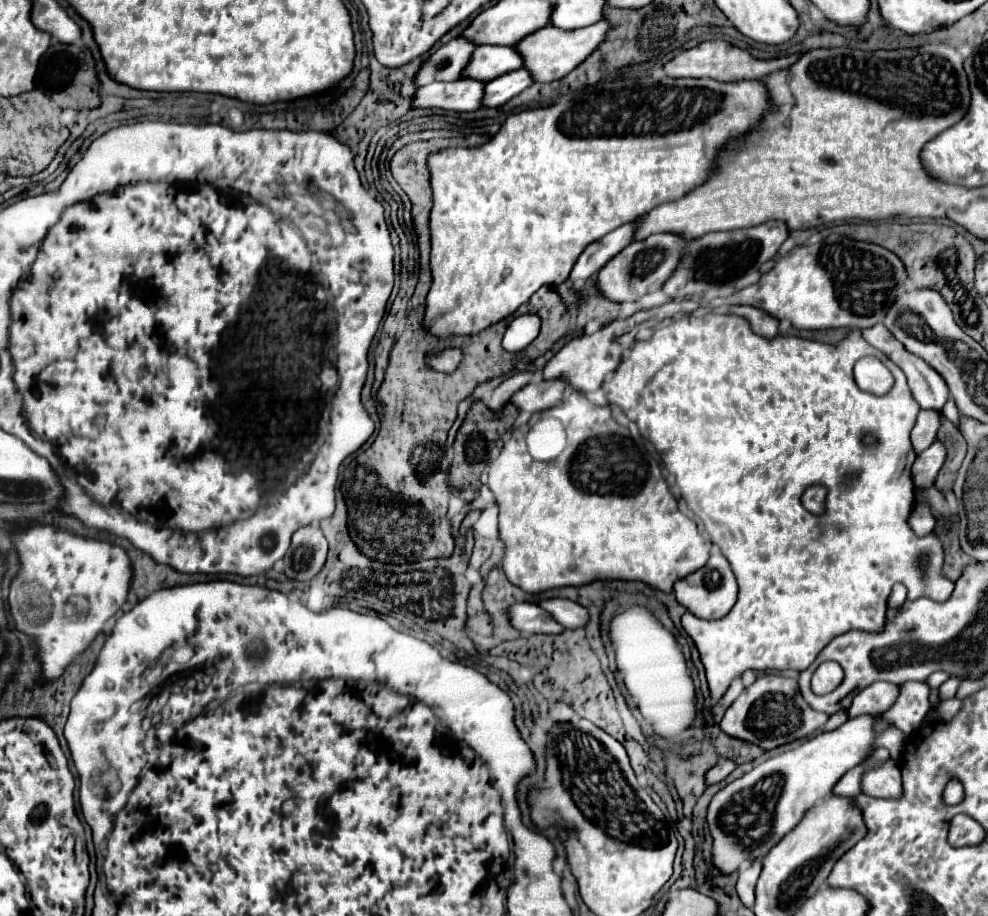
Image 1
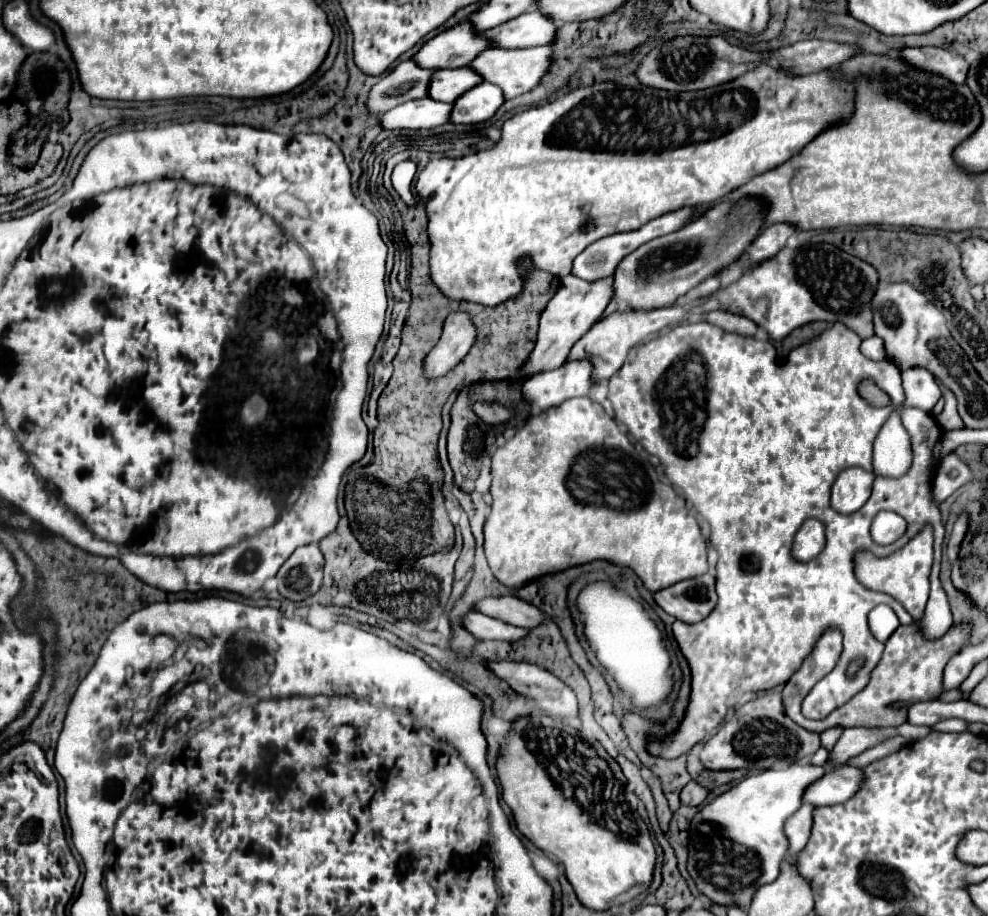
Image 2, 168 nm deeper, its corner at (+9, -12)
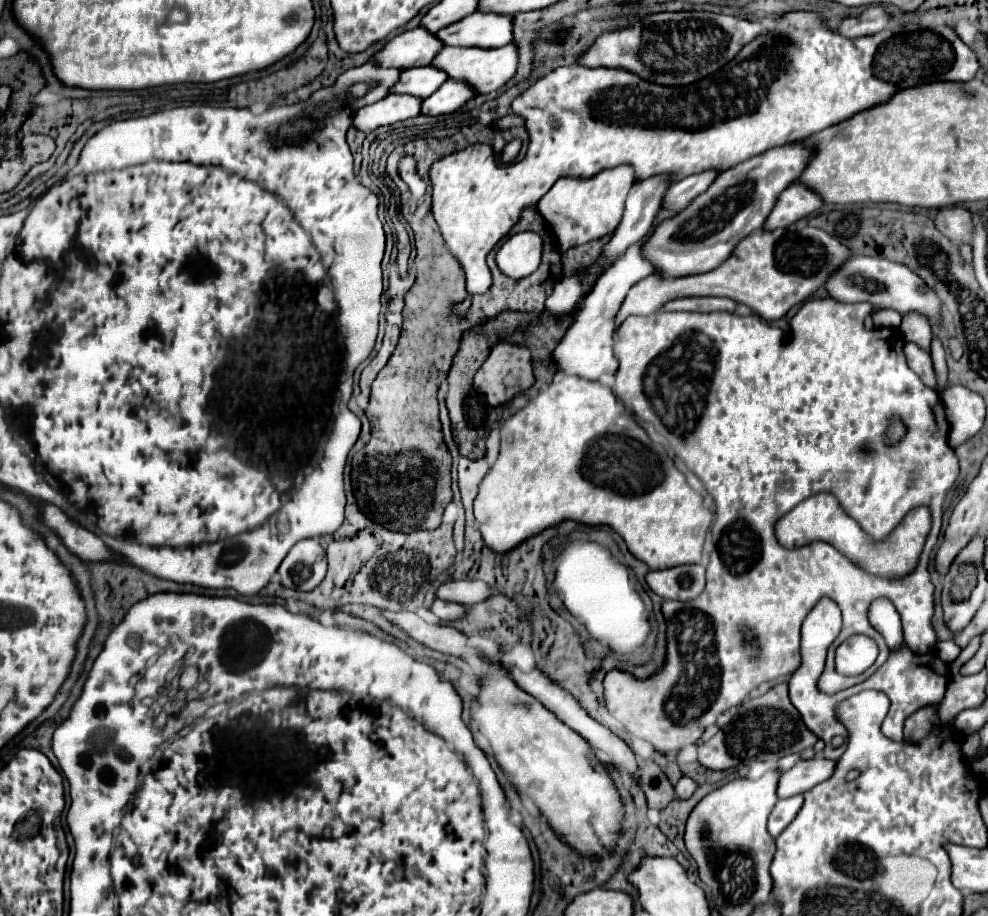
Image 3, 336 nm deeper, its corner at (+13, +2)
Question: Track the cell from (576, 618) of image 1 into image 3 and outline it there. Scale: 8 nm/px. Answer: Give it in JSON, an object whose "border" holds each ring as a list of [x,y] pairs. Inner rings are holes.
{"border":[[[449,580],[435,590],[437,598],[451,600],[457,604],[475,604],[489,598],[491,594],[491,588],[481,580]]]}

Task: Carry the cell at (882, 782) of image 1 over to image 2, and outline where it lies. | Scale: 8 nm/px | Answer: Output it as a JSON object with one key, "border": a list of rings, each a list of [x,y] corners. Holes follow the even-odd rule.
{"border":[[[843,766],[835,772],[827,772],[821,780],[811,784],[805,792],[805,802],[811,802],[813,806],[833,806],[845,802],[847,798],[853,798],[853,794],[857,794],[861,782],[865,782],[861,768]]]}

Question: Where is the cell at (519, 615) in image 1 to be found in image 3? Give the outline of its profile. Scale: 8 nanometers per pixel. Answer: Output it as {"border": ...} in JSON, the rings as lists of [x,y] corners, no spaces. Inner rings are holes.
{"border":[[[435,600],[429,608],[431,614],[435,614],[439,620],[449,622],[449,620],[459,620],[465,616],[465,606],[455,604],[455,602],[445,602],[445,600]]]}

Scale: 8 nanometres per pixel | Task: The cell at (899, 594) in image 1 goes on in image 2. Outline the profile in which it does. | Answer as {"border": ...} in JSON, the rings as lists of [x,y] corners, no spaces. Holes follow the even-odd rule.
{"border":[[[881,604],[881,606],[877,606],[877,608],[873,608],[869,612],[869,628],[871,628],[871,634],[877,640],[885,642],[889,638],[889,634],[893,634],[893,630],[897,626],[899,626],[899,620],[897,620],[895,612],[889,606]]]}

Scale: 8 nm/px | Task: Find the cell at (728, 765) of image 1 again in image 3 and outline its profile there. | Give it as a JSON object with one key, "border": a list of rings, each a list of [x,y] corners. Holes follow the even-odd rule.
{"border":[[[683,776],[683,778],[675,784],[675,796],[677,796],[679,800],[687,800],[687,798],[695,792],[695,788],[697,788],[697,784],[695,784],[691,778]]]}

